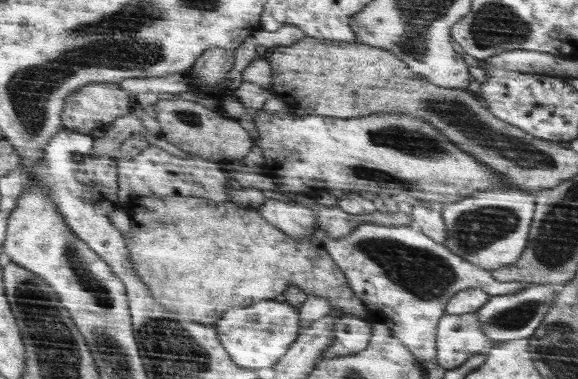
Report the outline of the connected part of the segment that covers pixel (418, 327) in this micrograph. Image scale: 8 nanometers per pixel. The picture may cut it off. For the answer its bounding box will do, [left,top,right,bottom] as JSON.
[315,223,525,361]

